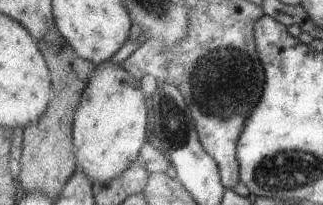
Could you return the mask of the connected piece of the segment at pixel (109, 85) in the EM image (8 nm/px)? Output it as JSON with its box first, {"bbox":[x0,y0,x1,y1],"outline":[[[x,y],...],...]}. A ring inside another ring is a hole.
{"bbox":[72,60,152,184],"outline":[[[111,60],[96,65],[76,108],[72,128],[76,164],[86,172],[92,184],[108,183],[119,173],[125,172],[138,160],[141,147],[152,138],[147,132],[146,99],[140,82],[121,63]]]}

